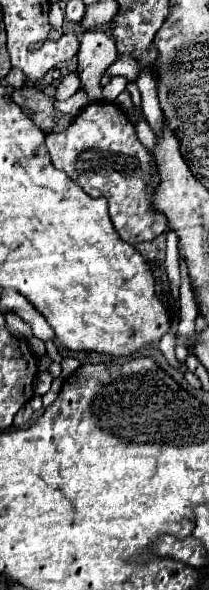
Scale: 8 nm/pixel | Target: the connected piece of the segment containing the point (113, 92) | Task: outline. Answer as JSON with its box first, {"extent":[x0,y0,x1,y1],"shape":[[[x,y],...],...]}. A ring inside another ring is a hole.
{"extent":[103,77,127,103],"shape":[[[111,77],[111,81],[103,87],[103,99],[113,103],[117,99],[117,95],[125,89],[125,85],[127,85],[127,81],[123,77]]]}

